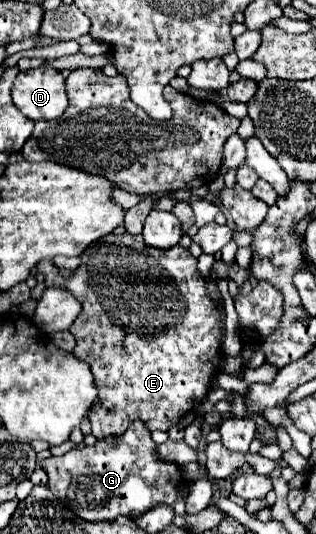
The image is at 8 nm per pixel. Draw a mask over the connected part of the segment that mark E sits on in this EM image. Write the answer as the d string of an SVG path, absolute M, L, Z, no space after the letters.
M123 233L123 235L107 235L101 237L101 241L93 241L93 245L89 245L89 249L85 249L85 253L81 253L81 265L73 271L71 277L63 277L59 267L53 263L53 259L43 259L37 269L45 275L45 285L47 287L57 287L57 289L67 289L69 293L73 293L73 297L77 297L77 301L81 301L81 317L77 317L77 321L71 325L71 333L77 341L77 347L73 349L73 355L85 363L89 363L95 385L97 385L97 401L93 403L93 409L89 413L91 419L91 427L93 427L93 435L97 439L107 437L107 435L121 435L133 421L143 421L147 429L151 431L167 431L171 429L181 415L185 415L187 411L195 409L207 395L207 391L211 389L211 379L221 371L221 359L223 359L223 337L221 337L221 321L223 315L217 311L215 303L207 297L205 285L203 285L203 277L197 273L197 259L189 253L189 249L181 247L179 243L173 245L173 249L153 249L149 245L145 245L141 235L131 235L131 233Z

